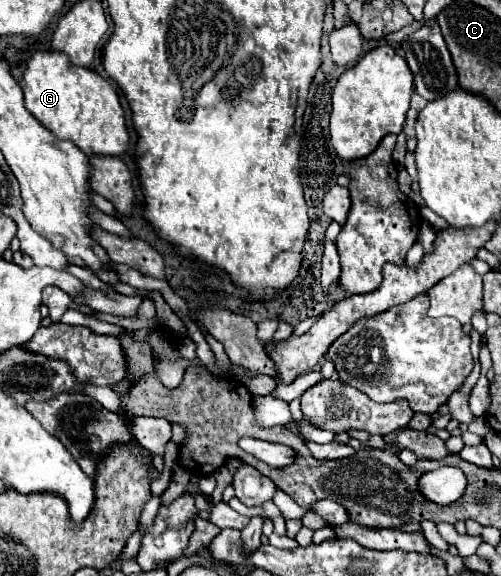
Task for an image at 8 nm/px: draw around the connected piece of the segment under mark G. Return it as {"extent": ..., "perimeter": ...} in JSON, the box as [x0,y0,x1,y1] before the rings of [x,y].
{"extent":[22,50,128,156],"perimeter":[[[40,50],[28,60],[22,90],[26,108],[58,138],[72,140],[88,156],[124,154],[128,146],[124,110],[120,106],[114,86],[104,80],[96,70],[70,64],[70,58],[64,52]]]}

